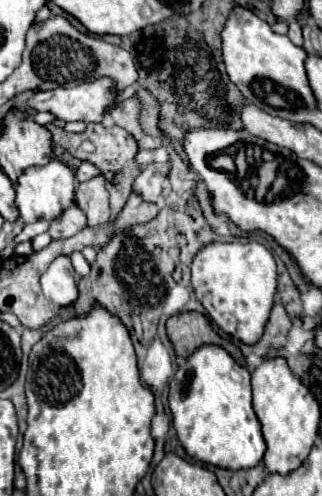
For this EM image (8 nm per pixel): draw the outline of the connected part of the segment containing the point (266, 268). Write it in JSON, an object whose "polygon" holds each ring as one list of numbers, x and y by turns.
{"polygon":[[214,242,204,246,192,262,192,286,206,314,220,330,238,338,242,344,256,344,268,322,276,294,276,262,258,242]]}

